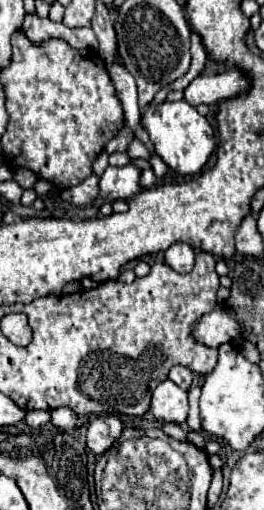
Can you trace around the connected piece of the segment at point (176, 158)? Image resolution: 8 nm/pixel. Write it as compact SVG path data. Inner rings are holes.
M185 100L181 102L163 102L157 106L149 106L141 118L141 124L147 128L151 142L155 146L155 152L161 156L161 160L175 170L181 176L193 176L201 172L209 156L213 154L217 142L215 132L205 116L201 116L193 106L189 106Z

